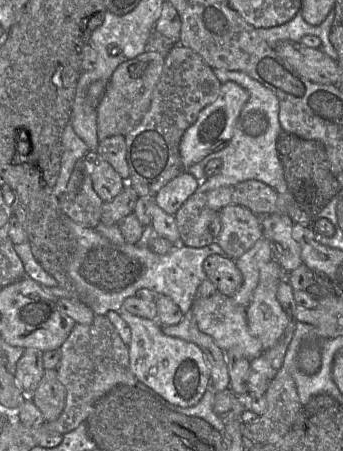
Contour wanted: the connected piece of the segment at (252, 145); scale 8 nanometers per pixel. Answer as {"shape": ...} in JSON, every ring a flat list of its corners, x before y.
{"shape":[[213,69,221,84,233,81,247,90,249,98,236,119,233,136,222,149,209,154,209,159,219,159,222,162,218,174,208,177,199,184,196,192,206,193,221,187,231,186,246,180,258,180,273,188,277,193,283,194,282,199,288,202,287,215,294,223,304,223,309,226,312,219,307,219,289,191,284,178,284,171,277,151,277,140,284,132,279,122,278,97,260,82,241,71]]}

